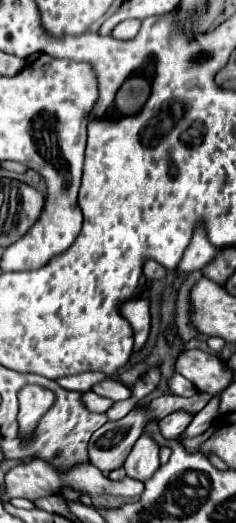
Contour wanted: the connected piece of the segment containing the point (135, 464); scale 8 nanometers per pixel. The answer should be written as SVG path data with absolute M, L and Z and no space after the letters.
M143 433L137 439L123 467L129 477L139 481L147 481L159 469L159 445L151 437L151 433Z

